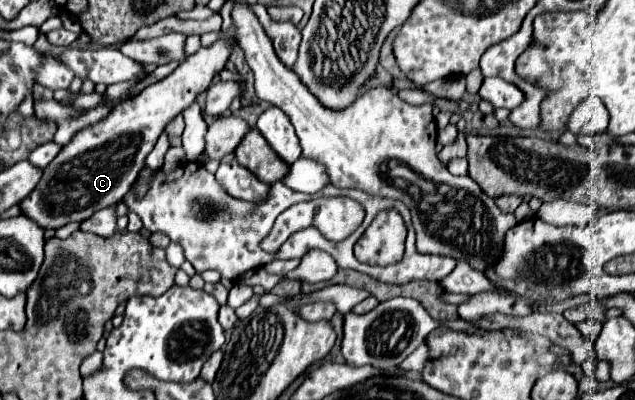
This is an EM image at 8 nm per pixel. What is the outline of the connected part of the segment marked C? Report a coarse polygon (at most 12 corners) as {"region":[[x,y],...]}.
{"region":[[215,41],[77,131],[21,203],[41,229],[129,191],[165,125],[225,69]]}

